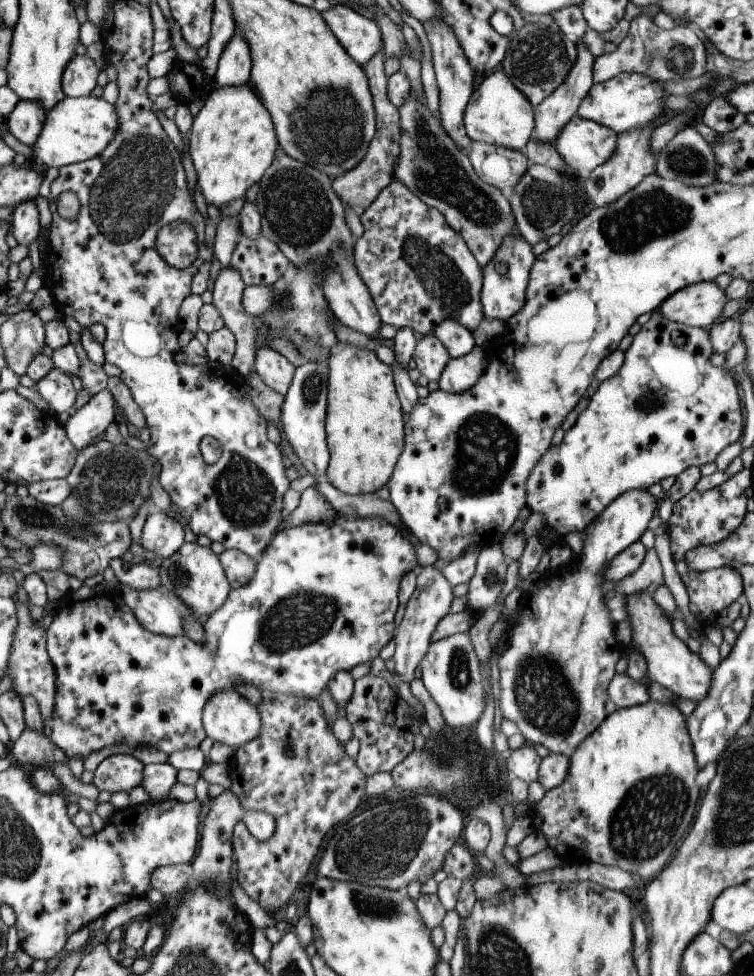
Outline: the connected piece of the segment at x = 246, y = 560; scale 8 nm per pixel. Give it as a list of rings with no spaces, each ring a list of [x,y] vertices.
[[[225,549],[218,559],[233,590],[245,585],[255,572],[256,562],[237,549]]]

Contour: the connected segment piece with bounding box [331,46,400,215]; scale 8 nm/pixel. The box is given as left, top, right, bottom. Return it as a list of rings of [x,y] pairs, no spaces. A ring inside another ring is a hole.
[[[383,47],[367,59],[362,66],[368,80],[368,87],[372,96],[372,105],[375,113],[375,132],[371,139],[371,144],[367,148],[367,154],[363,160],[349,170],[343,176],[335,177],[331,182],[331,188],[341,201],[347,204],[355,213],[361,214],[374,200],[375,197],[392,181],[392,168],[398,157],[398,144],[400,130],[399,115],[396,106],[393,106],[386,95],[386,78],[383,73],[384,50]]]

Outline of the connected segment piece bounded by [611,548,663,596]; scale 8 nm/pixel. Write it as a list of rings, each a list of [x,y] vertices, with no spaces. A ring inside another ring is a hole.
[[[654,548],[648,549],[637,570],[618,580],[611,591],[626,596],[645,590],[649,584],[663,585],[661,567]]]

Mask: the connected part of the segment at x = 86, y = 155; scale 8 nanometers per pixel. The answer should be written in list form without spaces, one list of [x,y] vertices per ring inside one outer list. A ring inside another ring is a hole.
[[[89,95],[63,97],[44,114],[40,134],[31,146],[32,156],[47,169],[61,169],[101,154],[116,130],[117,117],[112,104]]]

